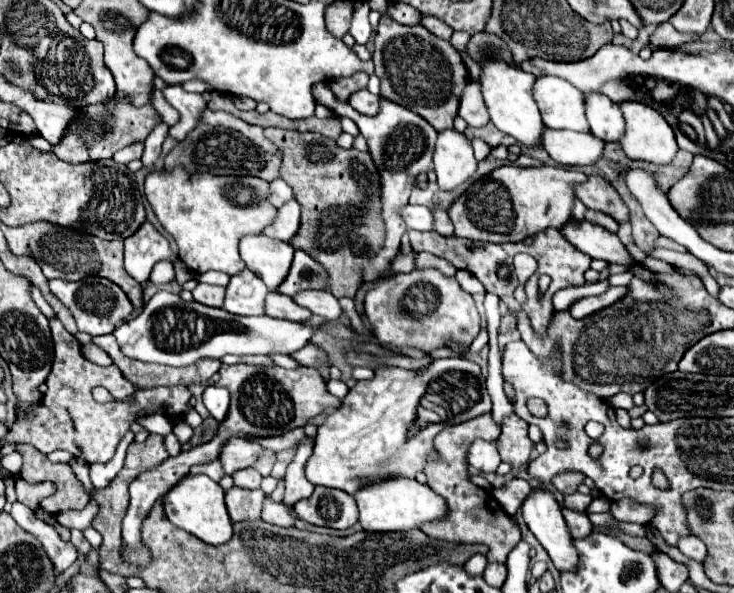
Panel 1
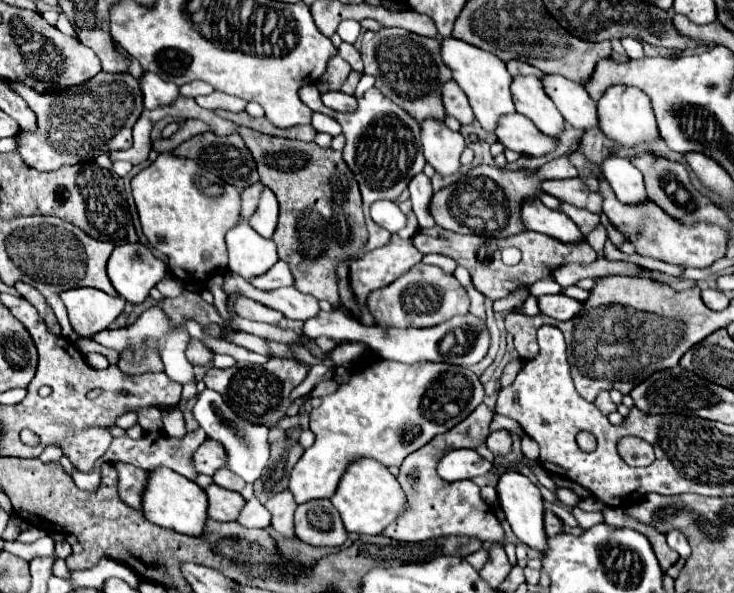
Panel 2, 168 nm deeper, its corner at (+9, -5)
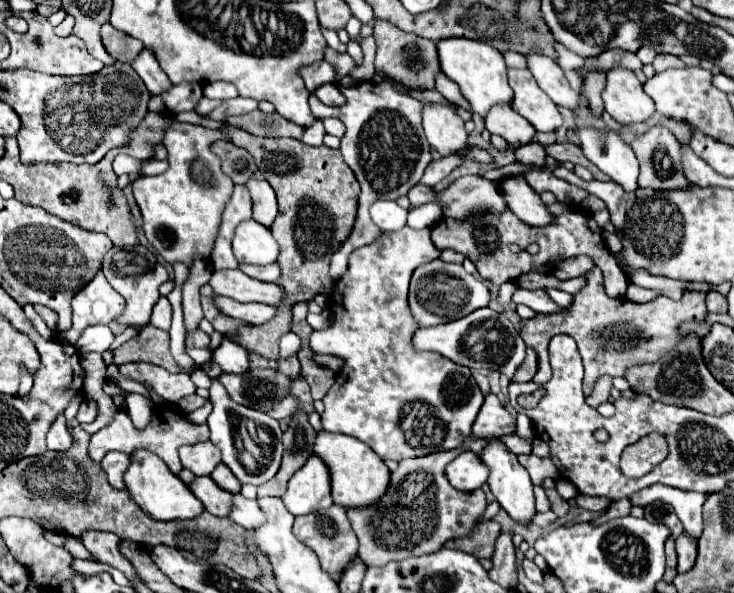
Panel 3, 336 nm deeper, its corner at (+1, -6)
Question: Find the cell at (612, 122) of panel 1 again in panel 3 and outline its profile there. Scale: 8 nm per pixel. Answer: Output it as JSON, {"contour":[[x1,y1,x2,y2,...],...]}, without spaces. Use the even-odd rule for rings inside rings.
{"contour":[[526,56,528,60,528,70,534,74,538,86,550,96,550,100,558,106,564,106,568,110,580,110,580,96,578,92,570,86,564,70,546,56]]}

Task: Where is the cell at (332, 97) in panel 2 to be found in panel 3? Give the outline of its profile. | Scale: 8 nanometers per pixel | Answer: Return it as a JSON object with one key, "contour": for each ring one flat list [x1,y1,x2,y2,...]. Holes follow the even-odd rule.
{"contour":[[322,84,322,86,318,86,316,88,316,96,326,106,344,106,344,102,346,102,346,96,340,92,340,88,336,84]]}

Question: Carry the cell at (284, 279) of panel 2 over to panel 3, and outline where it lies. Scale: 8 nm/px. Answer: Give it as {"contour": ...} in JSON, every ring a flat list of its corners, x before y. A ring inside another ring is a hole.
{"contour":[[240,264,240,270,244,274,248,274,250,278,256,278,260,282,278,282,280,280,280,266,272,264,272,266,250,266,250,264]]}

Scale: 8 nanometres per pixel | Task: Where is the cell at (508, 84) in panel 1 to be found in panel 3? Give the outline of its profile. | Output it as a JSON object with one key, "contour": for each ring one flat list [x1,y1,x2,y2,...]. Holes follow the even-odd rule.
{"contour":[[448,38,436,42,438,46,438,56,440,56,440,66,442,72,460,86,464,98,472,104,472,110,478,112,480,116,486,116,492,106,496,104,508,104,512,106,512,88,508,84,506,76,506,62,504,56,498,50,492,50,486,42,478,40,468,40,468,38]]}

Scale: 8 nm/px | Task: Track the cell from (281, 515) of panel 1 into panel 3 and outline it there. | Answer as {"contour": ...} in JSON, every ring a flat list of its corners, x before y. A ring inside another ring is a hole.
{"contour":[[234,494,234,508,230,512,230,520,244,526,246,530,256,530,264,526,266,514,260,510,258,500,248,500,242,494]]}

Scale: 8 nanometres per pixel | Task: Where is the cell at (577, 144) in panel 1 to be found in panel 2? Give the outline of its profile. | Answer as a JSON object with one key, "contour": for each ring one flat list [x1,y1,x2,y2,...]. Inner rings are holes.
{"contour":[[520,113,500,117,500,125,496,127,494,133,506,149,512,149,520,155,542,157,554,151,556,147,556,137,548,137,540,133,536,125]]}

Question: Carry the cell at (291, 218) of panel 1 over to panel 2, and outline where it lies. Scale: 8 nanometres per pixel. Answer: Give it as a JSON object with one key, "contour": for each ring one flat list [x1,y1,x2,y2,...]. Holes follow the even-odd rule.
{"contour":[[266,187,262,189,258,209,248,219,248,223,262,237,266,237,266,239,272,237,272,233,276,229,276,223,278,223,278,201,276,201,276,197,274,197,274,193,270,189,266,189]]}

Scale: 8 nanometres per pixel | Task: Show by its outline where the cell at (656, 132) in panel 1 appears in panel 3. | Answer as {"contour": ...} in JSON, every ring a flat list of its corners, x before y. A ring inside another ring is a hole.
{"contour":[[616,68,606,74,606,90,602,92,604,108,622,126,638,124,654,114,654,100,642,90,632,70]]}

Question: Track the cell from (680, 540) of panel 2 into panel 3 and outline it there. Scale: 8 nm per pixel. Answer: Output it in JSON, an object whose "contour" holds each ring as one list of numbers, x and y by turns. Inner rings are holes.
{"contour":[[650,486,630,498,630,502,634,506,646,506,646,502,654,502,654,500,672,504,676,516,684,524,684,534,692,536,692,540,700,538,700,534,702,534,702,504,706,500,704,494,682,492,678,488,668,488,668,486]]}

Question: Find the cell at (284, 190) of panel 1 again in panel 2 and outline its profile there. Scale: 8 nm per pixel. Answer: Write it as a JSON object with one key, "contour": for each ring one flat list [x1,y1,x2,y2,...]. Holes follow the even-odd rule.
{"contour":[[256,183,256,185,246,187,246,189,240,191,240,195,242,195,242,213,240,213,240,217,242,219,250,219,252,213,256,211,260,191,262,191,262,183]]}

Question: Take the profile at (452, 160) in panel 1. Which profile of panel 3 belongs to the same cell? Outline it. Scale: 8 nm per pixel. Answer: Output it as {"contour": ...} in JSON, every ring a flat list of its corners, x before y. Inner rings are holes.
{"contour":[[424,104,422,124,430,146,442,156,462,152,468,146,468,132,464,130,462,118,456,116,454,106]]}

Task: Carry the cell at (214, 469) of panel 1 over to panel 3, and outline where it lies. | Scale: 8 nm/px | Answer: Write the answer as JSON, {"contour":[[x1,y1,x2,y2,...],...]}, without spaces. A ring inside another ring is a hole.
{"contour":[[156,406,154,408,154,414,152,414,152,420,150,424,144,428,144,430,136,430,130,422,130,416,120,410,116,416,114,416,114,422,102,430,98,430,96,434,90,436,90,446,88,446,88,456,92,458,92,462,100,464,100,460,104,458,106,452,110,450,122,450,124,454,134,454,136,450,148,450,148,452,154,452,158,454,166,464,168,468,174,472,174,474,180,474,182,472,182,462,180,462,180,456,178,456,178,448,180,446,188,446,188,444,198,444,204,440,208,440,210,434,209,427,206,424,190,424,176,408,166,408,166,406]]}

